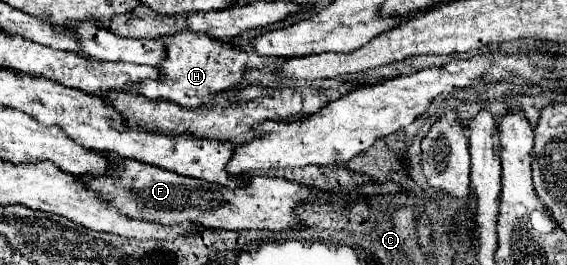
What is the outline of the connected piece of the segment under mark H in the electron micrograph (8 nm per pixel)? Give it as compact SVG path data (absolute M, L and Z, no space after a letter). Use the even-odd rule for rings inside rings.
M176 33L164 37L166 45L166 59L158 67L164 77L160 79L146 79L134 85L136 93L142 93L150 99L166 99L182 107L202 107L214 103L214 95L228 91L244 81L248 55L244 49L228 45L226 41L218 41L206 33Z

